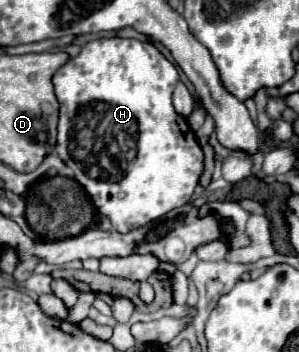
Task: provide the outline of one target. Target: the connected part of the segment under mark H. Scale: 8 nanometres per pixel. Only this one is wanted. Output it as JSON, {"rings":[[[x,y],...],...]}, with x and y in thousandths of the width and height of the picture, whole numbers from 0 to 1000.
{"rings":[[[324,108],[304,114],[278,131],[271,153],[258,165],[237,165],[191,210],[177,216],[177,244],[191,284],[204,295],[204,324],[197,324],[197,381],[191,381],[191,420],[184,432],[197,449],[251,489],[251,511],[291,540],[311,585],[324,591],[331,608],[358,614],[378,636],[378,648],[405,665],[452,653],[458,642],[492,642],[498,631],[552,614],[559,602],[625,580],[645,557],[652,528],[666,523],[666,506],[679,494],[679,426],[652,392],[652,375],[632,364],[622,335],[599,330],[572,295],[572,267],[585,256],[585,239],[599,233],[599,199],[585,182],[572,182],[505,119],[472,119],[472,114],[425,114],[425,108]]]}

